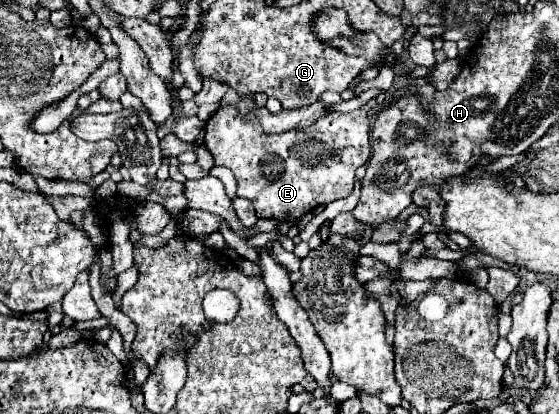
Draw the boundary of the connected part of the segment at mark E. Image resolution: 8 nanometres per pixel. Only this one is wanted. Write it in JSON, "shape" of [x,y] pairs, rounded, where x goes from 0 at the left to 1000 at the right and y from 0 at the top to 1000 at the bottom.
{"shape":[[[413,261],[388,266],[367,300],[367,353],[381,372],[388,401],[406,401],[424,435],[424,473],[449,483],[456,517],[463,527],[492,527],[499,536],[521,536],[567,498],[581,498],[596,483],[617,478],[631,459],[631,425],[642,401],[649,401],[664,377],[660,348],[660,280],[649,266],[624,275],[592,271],[574,280],[564,300],[549,304],[542,319],[521,314],[510,324],[470,324],[456,295],[435,295],[420,280]]]}

